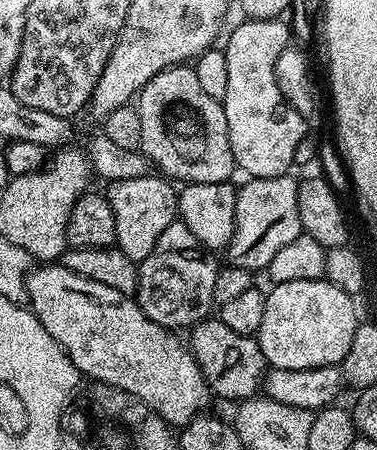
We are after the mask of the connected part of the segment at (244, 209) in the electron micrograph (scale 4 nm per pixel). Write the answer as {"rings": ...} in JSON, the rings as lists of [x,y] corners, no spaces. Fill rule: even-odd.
{"rings":[[[279,174],[273,178],[248,178],[245,183],[236,192],[234,236],[226,247],[227,261],[238,268],[264,272],[275,254],[302,233],[298,216],[298,182],[288,174]]]}

